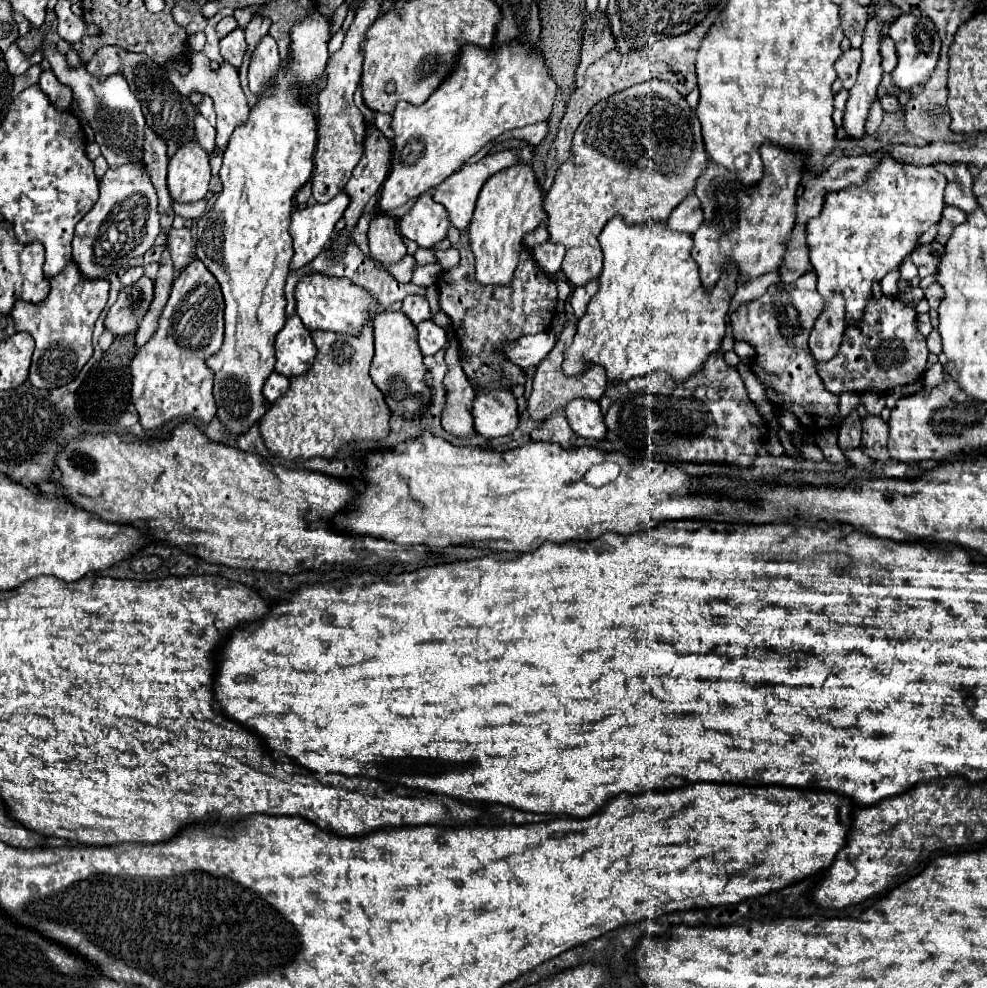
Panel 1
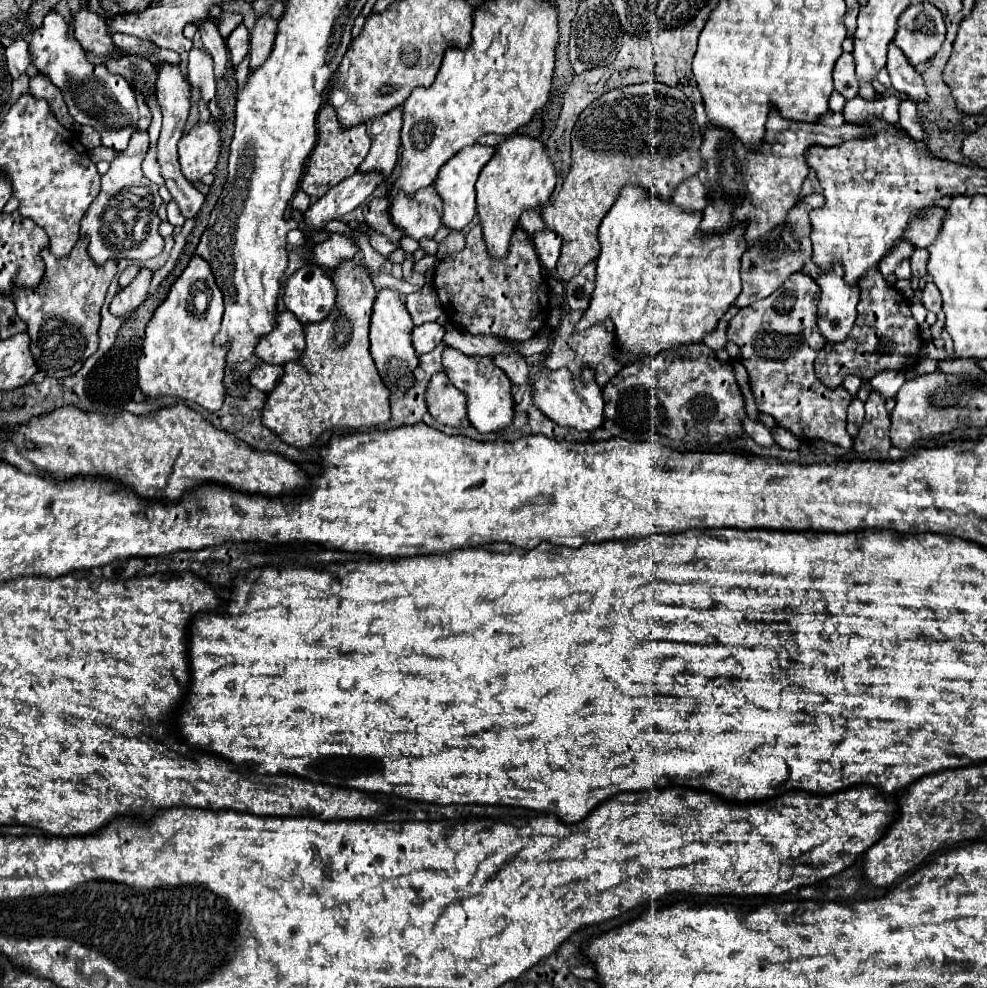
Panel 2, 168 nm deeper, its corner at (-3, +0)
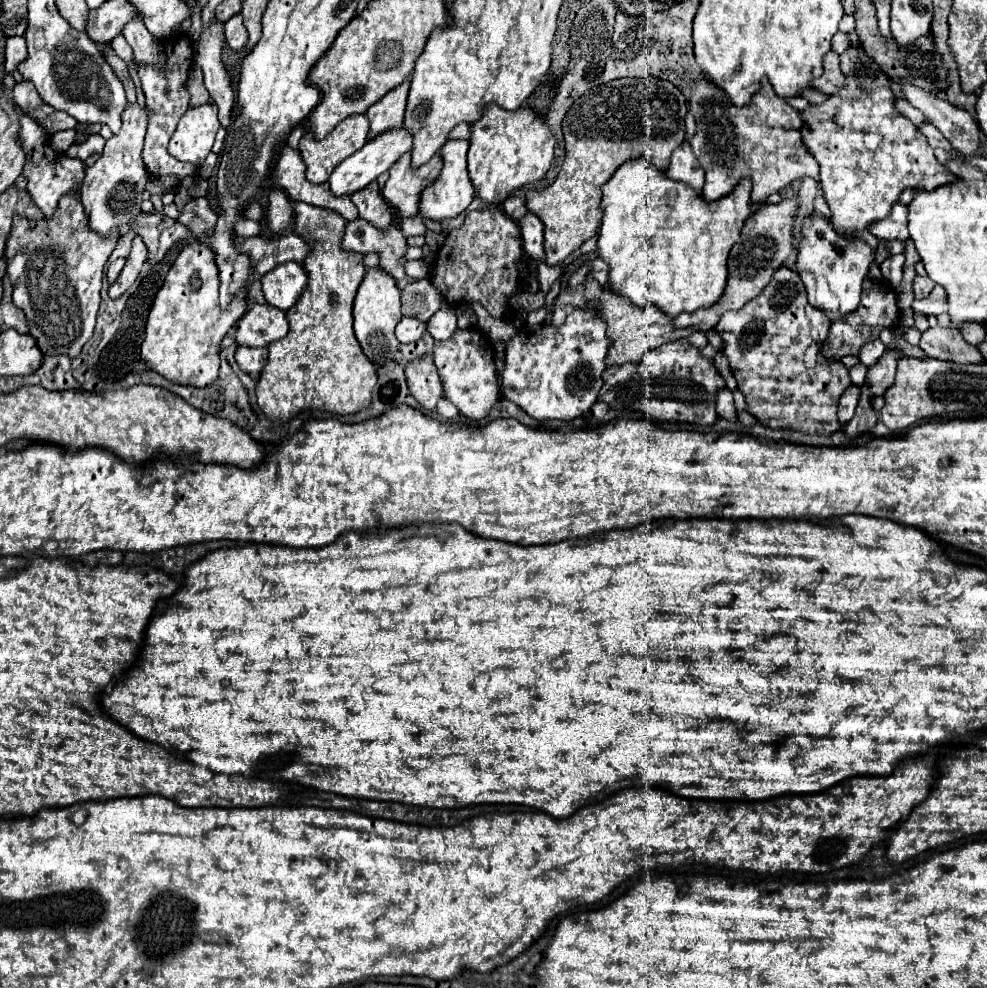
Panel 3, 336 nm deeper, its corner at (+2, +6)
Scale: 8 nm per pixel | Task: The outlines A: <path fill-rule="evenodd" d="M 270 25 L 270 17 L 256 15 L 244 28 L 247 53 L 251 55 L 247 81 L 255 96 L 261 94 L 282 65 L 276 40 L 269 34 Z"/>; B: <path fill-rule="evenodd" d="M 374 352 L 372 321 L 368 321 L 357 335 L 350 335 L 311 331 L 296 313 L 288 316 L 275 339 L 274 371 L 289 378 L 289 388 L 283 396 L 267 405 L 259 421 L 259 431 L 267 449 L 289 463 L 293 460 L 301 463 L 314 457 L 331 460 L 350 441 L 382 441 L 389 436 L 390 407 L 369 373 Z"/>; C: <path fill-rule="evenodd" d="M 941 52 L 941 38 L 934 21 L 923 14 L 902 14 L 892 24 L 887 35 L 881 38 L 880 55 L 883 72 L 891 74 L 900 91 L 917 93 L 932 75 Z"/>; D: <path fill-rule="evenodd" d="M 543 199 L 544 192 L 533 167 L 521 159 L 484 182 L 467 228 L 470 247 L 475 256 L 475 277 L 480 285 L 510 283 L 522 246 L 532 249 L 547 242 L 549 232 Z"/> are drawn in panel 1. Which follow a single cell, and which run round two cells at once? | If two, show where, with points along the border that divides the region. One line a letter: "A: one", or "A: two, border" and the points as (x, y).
A: two, border (268, 33), (266, 32), (258, 40), (251, 51), (251, 55)
B: two, border (311, 331), (310, 337), (316, 349), (313, 361), (305, 371), (293, 375), (289, 379)
C: two, border (887, 34), (894, 43), (897, 57), (897, 63), (892, 74)
D: two, border (544, 221), (522, 239), (523, 244)

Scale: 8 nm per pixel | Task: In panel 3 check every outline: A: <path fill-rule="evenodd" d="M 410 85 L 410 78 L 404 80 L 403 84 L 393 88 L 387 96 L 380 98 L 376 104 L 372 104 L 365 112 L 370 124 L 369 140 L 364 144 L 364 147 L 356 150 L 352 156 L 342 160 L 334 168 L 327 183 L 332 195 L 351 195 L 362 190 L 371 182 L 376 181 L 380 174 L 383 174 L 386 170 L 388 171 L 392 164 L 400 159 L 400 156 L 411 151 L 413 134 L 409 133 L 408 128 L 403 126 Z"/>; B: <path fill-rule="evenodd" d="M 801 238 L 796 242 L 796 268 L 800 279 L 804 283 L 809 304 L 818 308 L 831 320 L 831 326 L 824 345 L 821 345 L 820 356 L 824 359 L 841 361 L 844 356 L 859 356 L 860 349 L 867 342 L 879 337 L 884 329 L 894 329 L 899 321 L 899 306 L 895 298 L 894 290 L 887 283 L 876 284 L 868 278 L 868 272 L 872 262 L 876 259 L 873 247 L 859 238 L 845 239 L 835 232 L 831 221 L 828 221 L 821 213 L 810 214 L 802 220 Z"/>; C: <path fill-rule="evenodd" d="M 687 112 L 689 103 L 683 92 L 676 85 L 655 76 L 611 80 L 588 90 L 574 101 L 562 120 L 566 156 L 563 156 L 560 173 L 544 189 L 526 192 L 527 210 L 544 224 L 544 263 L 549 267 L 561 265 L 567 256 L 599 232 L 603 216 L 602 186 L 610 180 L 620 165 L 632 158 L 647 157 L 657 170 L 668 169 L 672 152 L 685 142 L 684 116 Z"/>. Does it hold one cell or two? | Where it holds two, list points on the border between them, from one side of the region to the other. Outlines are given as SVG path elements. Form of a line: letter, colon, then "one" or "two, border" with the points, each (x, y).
A: two, border (402, 126), (392, 127), (369, 138)
B: two, border (867, 276), (862, 282), (860, 298), (855, 309), (831, 321)
C: one

